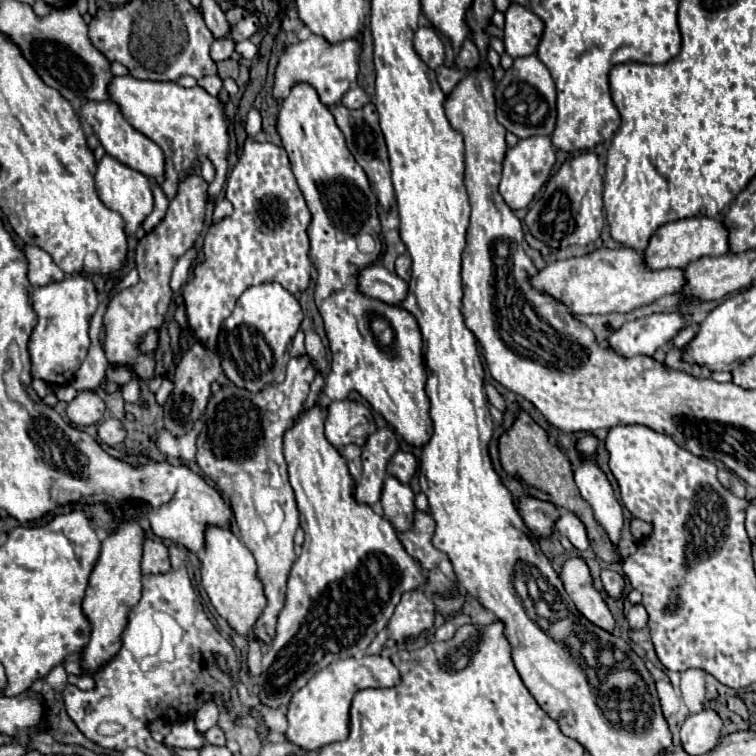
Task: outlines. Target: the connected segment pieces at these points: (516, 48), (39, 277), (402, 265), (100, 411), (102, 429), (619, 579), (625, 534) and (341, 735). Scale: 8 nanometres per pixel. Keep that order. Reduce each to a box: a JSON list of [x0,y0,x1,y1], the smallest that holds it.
[[504,3,544,59],[24,245,64,287],[396,253,412,281],[68,391,104,427],[98,419,126,447],[602,569,624,597],[618,527,636,559],[286,655,400,751]]

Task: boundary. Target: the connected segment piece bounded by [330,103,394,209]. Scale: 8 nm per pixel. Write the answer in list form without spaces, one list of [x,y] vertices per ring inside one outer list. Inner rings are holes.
[[[336,103],[330,107],[330,113],[336,119],[336,125],[340,127],[340,131],[346,137],[348,149],[350,153],[356,157],[356,161],[362,165],[362,169],[366,171],[372,187],[378,193],[378,201],[384,209],[390,207],[390,203],[394,201],[394,187],[392,187],[392,175],[390,175],[390,163],[388,163],[388,153],[386,153],[386,143],[384,143],[384,135],[380,131],[378,125],[378,113],[376,107],[372,103],[364,105],[362,109],[348,109],[342,103]]]

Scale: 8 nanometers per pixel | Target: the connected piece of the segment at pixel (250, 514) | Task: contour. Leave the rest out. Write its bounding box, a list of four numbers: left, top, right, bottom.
[196,355,316,643]

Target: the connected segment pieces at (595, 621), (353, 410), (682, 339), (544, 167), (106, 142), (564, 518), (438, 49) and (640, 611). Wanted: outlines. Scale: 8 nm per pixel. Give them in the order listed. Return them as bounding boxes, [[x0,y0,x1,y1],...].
[[562,557,614,631],[326,399,372,447],[672,325,698,348],[498,137,556,211],[80,101,164,183],[556,509,590,551],[414,27,444,69],[628,603,648,629]]

